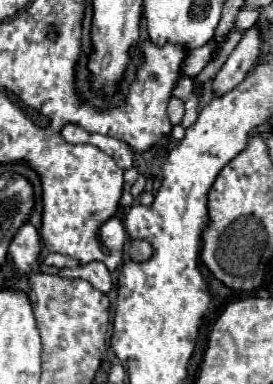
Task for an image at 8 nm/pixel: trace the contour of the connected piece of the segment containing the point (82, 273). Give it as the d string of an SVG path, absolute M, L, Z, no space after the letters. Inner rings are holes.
M89 261L89 265L81 265L75 269L61 269L61 275L63 277L81 277L103 293L109 293L111 285L113 285L109 269L105 265L101 265L101 261Z

